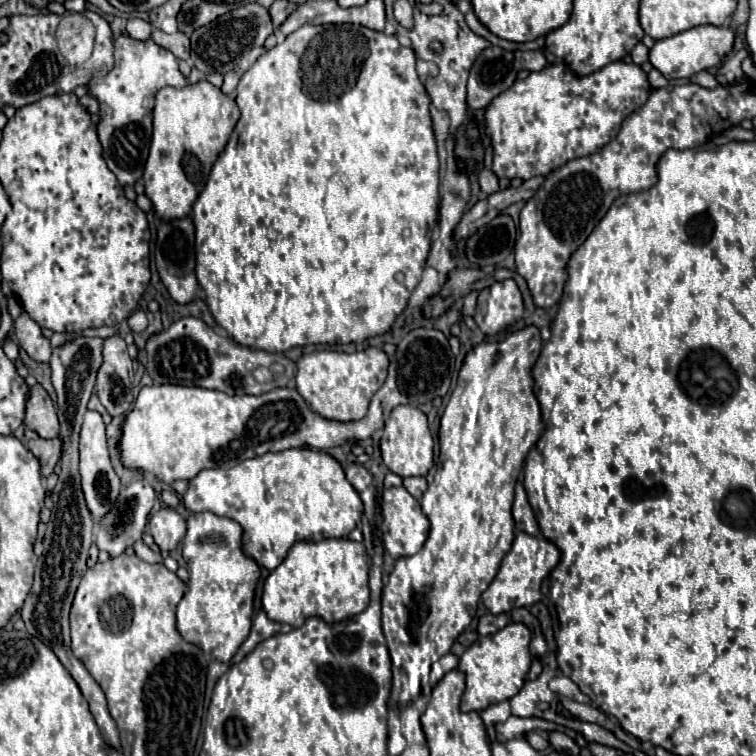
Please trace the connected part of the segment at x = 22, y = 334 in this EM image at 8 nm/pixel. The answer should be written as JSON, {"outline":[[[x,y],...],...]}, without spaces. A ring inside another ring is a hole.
{"outline":[[[23,312],[15,320],[15,340],[19,346],[37,362],[49,362],[51,358],[51,342],[41,334],[39,324],[29,318],[27,312]]]}

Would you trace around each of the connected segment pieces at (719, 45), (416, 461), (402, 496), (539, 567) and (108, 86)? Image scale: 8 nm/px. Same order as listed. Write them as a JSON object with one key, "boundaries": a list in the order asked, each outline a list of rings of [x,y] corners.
{"boundaries":[[[[695,26],[691,30],[679,32],[675,36],[657,40],[655,46],[649,52],[649,62],[667,78],[691,78],[693,74],[701,72],[701,70],[709,70],[713,66],[717,66],[727,54],[731,54],[735,44],[735,32],[729,30],[727,26]]],[[[417,406],[393,408],[389,418],[385,420],[379,448],[381,448],[383,462],[391,472],[399,474],[401,478],[425,476],[433,466],[433,438],[431,438],[429,426],[427,426],[427,416]]],[[[387,488],[383,490],[381,496],[381,540],[383,546],[389,550],[389,554],[397,560],[401,556],[413,556],[415,552],[421,550],[421,546],[427,540],[429,534],[429,520],[427,516],[421,512],[419,502],[403,488]]],[[[519,532],[509,554],[501,562],[501,568],[499,568],[495,580],[483,592],[483,604],[487,606],[487,610],[491,614],[503,614],[503,612],[511,612],[513,608],[531,606],[531,604],[539,602],[541,600],[541,582],[557,566],[559,558],[561,558],[561,552],[553,542]]],[[[127,34],[115,38],[115,68],[89,84],[89,94],[93,94],[101,104],[99,142],[103,146],[103,158],[111,172],[117,176],[121,186],[135,184],[143,176],[145,160],[151,146],[151,122],[153,122],[153,102],[157,90],[165,86],[183,88],[187,84],[185,76],[179,72],[177,58],[157,46],[153,40],[133,40]]]]}

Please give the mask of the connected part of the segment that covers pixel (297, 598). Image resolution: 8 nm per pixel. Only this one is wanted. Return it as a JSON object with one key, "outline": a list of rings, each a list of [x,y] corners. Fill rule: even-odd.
{"outline":[[[337,538],[337,540],[321,540],[321,542],[309,542],[299,540],[289,550],[287,558],[269,574],[263,586],[263,608],[267,616],[275,622],[287,622],[293,628],[299,628],[305,618],[309,616],[321,616],[325,622],[339,622],[345,618],[351,618],[359,612],[363,612],[369,604],[369,554],[363,544],[353,542],[349,538]]]}

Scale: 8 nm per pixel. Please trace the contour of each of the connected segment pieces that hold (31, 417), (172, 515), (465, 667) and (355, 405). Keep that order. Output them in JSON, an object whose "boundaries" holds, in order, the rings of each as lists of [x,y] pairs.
{"boundaries":[[[[35,384],[27,398],[25,426],[35,430],[41,438],[55,438],[59,434],[59,420],[53,400],[41,384]]],[[[163,506],[159,512],[151,516],[149,532],[155,538],[155,544],[159,544],[161,550],[169,552],[185,536],[185,518],[177,510]]],[[[511,622],[503,630],[479,638],[475,644],[471,644],[465,650],[465,654],[459,660],[459,670],[465,672],[465,680],[467,680],[467,688],[460,703],[462,712],[471,712],[471,710],[481,712],[491,704],[513,698],[521,690],[533,660],[529,652],[529,640],[531,640],[529,628],[525,624]]],[[[365,348],[361,352],[335,352],[335,350],[319,350],[311,354],[303,354],[297,360],[295,370],[295,388],[307,402],[307,406],[327,420],[337,422],[353,422],[361,420],[367,414],[371,396],[383,386],[387,378],[389,360],[379,348]]]]}

